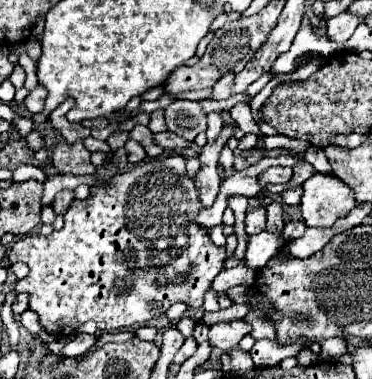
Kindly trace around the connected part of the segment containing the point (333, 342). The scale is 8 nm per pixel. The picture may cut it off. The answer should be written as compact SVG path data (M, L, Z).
M328 338L328 340L322 340L320 346L322 346L320 358L326 360L326 362L338 360L342 354L348 352L348 344L346 344L344 338Z

